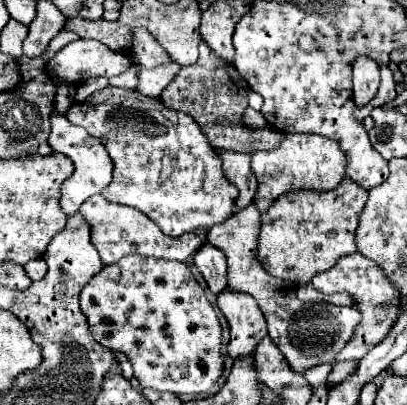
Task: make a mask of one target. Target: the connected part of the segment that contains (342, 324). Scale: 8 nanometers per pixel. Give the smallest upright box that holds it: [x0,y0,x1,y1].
[207,205,359,373]

